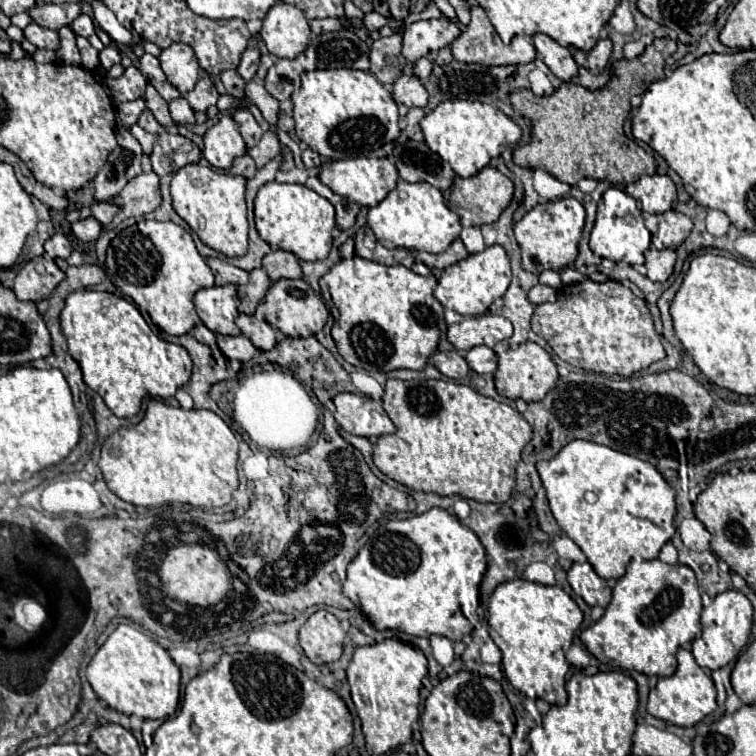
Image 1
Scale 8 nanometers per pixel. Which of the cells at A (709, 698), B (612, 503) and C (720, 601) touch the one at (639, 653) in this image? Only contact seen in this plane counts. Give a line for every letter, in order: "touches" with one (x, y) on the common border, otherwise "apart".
A: touches (676, 661)
B: touches (630, 562)
C: touches (700, 623)

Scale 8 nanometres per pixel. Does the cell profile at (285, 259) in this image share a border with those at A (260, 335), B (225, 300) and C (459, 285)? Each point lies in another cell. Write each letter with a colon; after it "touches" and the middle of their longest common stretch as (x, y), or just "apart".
A: apart
B: apart
C: apart

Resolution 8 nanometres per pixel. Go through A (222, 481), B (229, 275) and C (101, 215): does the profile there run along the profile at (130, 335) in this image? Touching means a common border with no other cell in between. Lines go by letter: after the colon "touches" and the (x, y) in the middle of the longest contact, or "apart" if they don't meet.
A: touches (158, 398)
B: apart
C: apart

